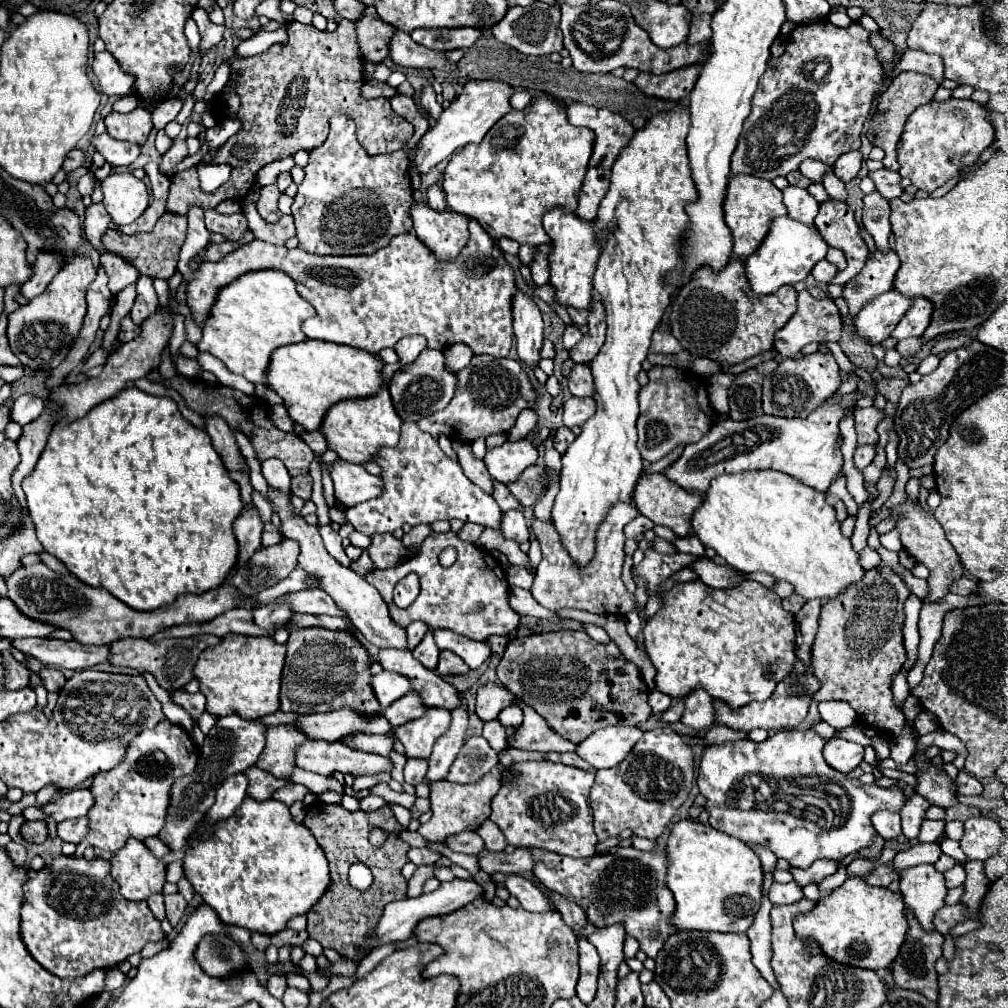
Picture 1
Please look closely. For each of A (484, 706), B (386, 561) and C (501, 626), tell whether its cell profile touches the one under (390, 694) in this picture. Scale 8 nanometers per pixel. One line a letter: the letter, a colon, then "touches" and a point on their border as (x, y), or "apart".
A: apart
B: apart
C: apart

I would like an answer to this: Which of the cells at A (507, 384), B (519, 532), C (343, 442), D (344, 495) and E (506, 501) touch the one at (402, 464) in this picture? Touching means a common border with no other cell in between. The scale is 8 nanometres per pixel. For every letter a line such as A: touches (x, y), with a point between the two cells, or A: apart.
A: touches (425, 432)
B: touches (501, 523)
C: touches (391, 447)
D: touches (370, 498)
E: touches (497, 503)

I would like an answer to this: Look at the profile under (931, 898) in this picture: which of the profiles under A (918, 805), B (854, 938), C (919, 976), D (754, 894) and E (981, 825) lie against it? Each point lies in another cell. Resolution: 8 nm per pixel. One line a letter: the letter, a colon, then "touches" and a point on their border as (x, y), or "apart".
A: apart
B: touches (902, 897)
C: touches (917, 921)
D: apart
E: apart

